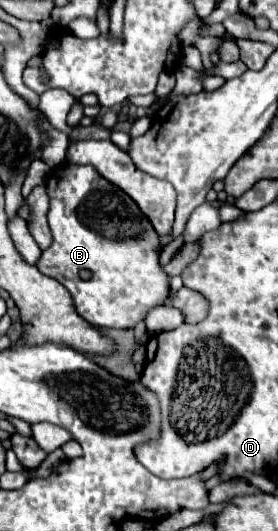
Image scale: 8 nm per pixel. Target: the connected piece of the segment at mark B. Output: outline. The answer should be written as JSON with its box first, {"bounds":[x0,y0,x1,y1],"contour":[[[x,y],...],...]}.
{"bounds":[37,162,171,328],"contour":[[[69,162],[53,168],[45,186],[49,192],[47,222],[53,234],[53,244],[41,254],[37,268],[41,274],[55,278],[69,290],[75,312],[83,320],[99,328],[133,328],[151,308],[171,302],[169,276],[159,266],[157,232],[121,188],[105,180],[93,166],[77,166]]]}

